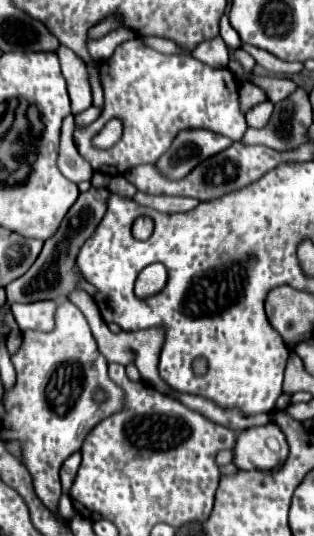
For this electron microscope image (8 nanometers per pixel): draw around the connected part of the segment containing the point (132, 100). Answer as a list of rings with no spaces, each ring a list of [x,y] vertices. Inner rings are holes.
[[[130,39],[116,47],[106,65],[102,63],[100,75],[106,101],[104,109],[92,125],[74,131],[80,155],[98,173],[126,173],[128,167],[156,162],[174,137],[188,127],[208,129],[230,139],[240,139],[248,127],[238,109],[236,77],[228,69],[212,69],[192,55],[162,55],[142,45],[140,39]],[[114,117],[122,121],[120,141],[108,151],[96,149],[92,137]]]

